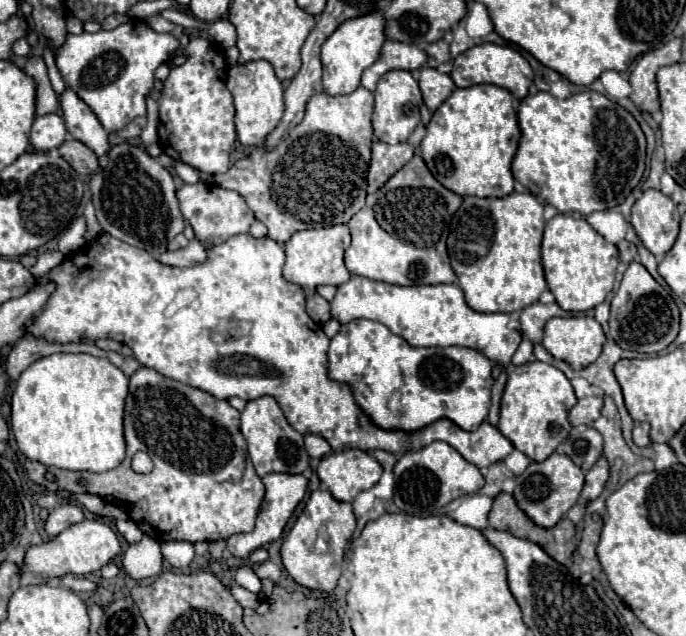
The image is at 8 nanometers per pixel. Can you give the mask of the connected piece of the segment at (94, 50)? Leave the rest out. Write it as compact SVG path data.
M141 20L127 22L115 30L99 30L95 34L69 34L67 42L57 50L55 62L69 88L95 112L107 132L121 130L137 116L147 114L145 96L149 94L155 70L179 50L179 42L171 34L157 34Z

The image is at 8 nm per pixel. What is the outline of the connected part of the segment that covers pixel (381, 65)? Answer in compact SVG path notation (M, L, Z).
M387 40L381 48L381 56L379 60L369 66L363 76L361 76L361 86L365 86L367 90L375 90L377 80L389 72L389 70L417 70L427 62L427 54L423 50L419 50L413 44L405 44L405 42L393 42Z

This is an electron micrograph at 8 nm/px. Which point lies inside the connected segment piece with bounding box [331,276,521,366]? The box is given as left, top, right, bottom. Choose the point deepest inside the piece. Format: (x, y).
(438, 315)

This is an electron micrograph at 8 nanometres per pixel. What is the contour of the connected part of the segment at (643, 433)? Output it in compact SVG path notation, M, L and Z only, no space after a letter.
M635 424L633 428L633 442L637 446L651 446L651 438L649 438L649 424Z

